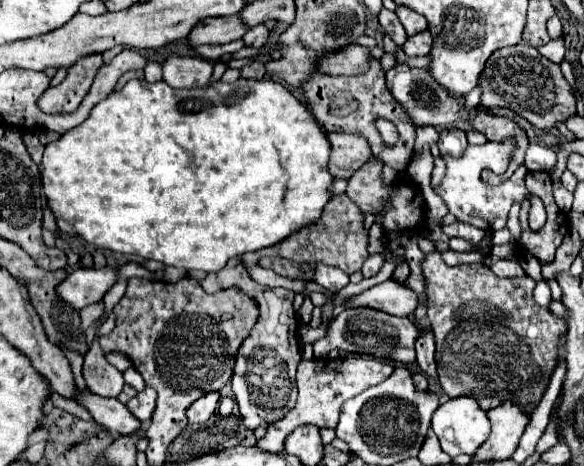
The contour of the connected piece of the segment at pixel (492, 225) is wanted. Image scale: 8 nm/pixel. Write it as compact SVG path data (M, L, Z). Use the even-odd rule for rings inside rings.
M513 141L509 143L485 143L485 145L477 145L477 147L467 147L465 153L457 159L449 157L449 155L443 155L445 163L447 163L447 175L445 179L439 183L439 197L441 199L449 199L447 203L453 203L453 215L463 221L463 223L469 223L473 227L479 227L483 231L499 231L505 227L507 223L507 213L509 213L509 205L517 203L517 199L529 199L531 201L531 227L533 229L541 229L543 223L545 223L545 207L541 199L537 199L535 195L529 195L529 189L525 187L525 177L528 170L525 164L513 173L511 179L507 179L505 183L497 185L497 187L491 187L491 185L485 185L481 181L481 171L483 169L491 169L495 173L505 173L507 169L507 161L509 161L509 155L513 151Z

